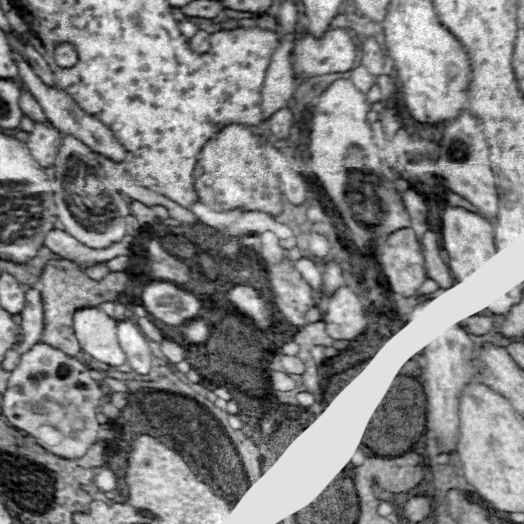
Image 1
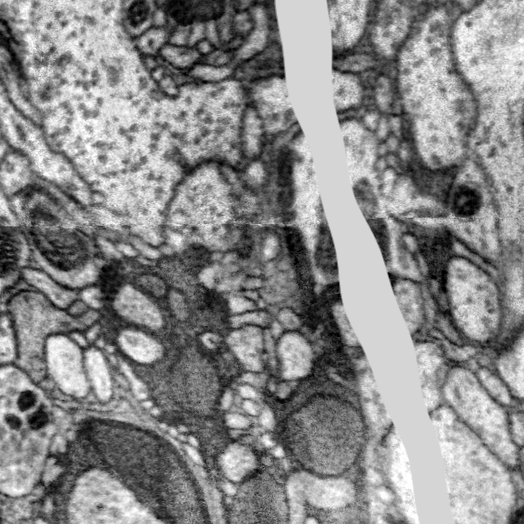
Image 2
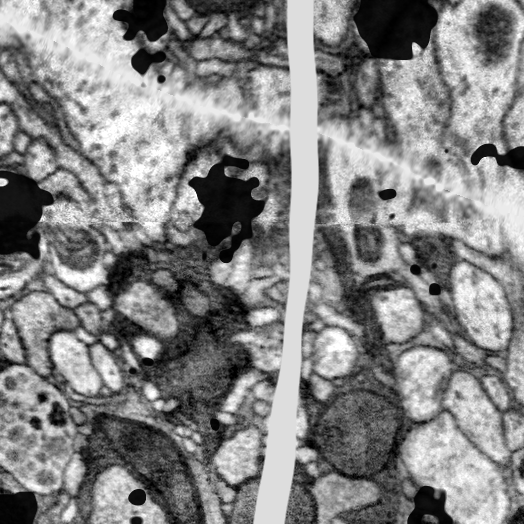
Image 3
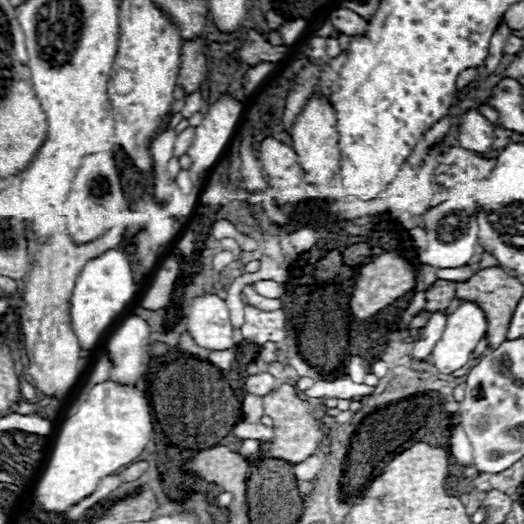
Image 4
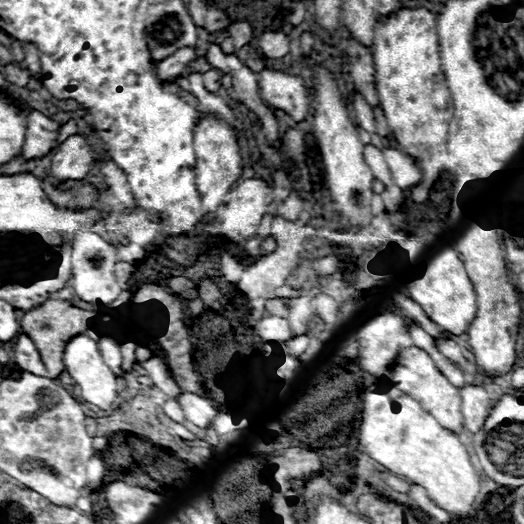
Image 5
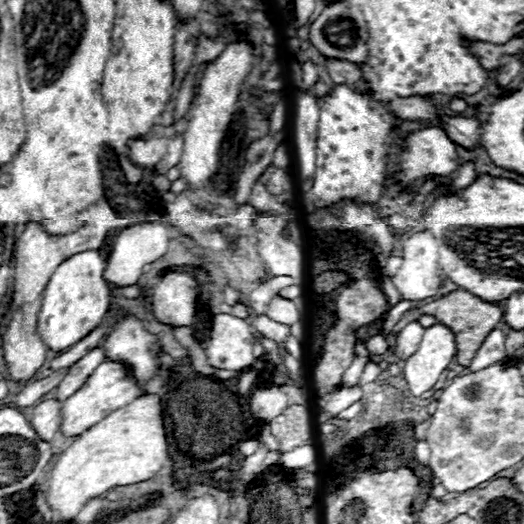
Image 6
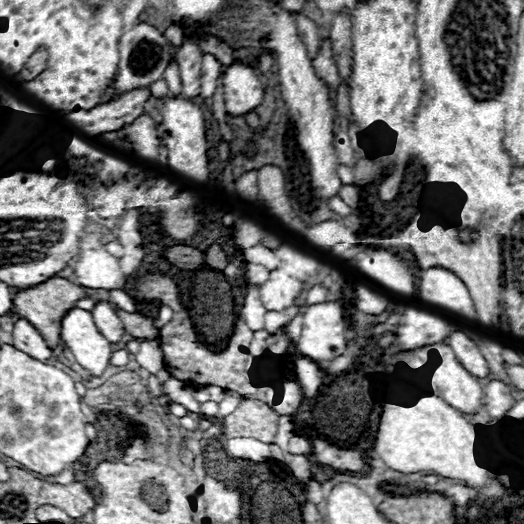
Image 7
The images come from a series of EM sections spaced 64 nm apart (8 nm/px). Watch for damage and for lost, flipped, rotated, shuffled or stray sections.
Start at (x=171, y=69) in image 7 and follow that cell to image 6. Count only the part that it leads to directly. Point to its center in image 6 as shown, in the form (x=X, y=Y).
(x=310, y=76)

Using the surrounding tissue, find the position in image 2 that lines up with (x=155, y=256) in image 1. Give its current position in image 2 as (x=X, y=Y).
(x=127, y=295)

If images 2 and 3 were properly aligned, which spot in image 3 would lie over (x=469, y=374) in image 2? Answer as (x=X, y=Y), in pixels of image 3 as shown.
(x=474, y=382)

